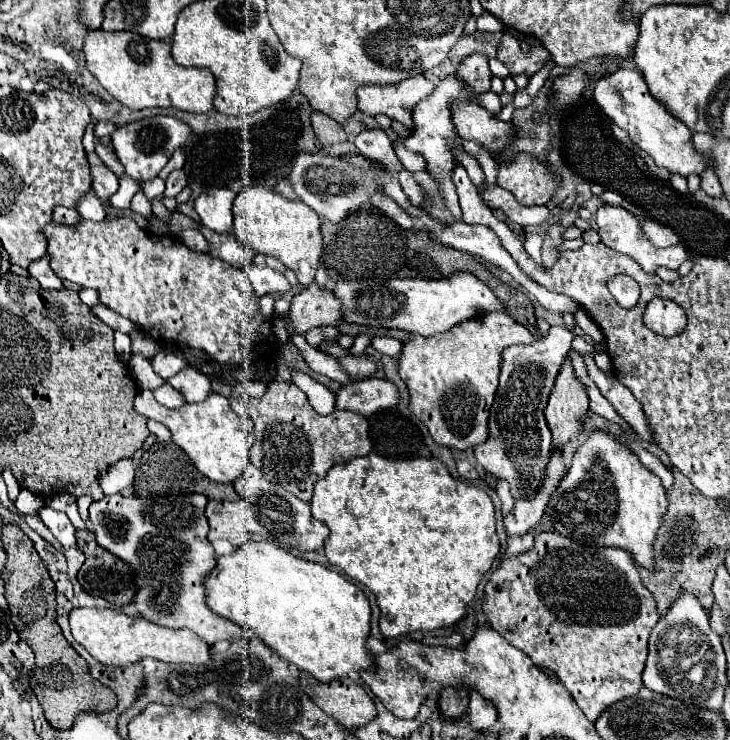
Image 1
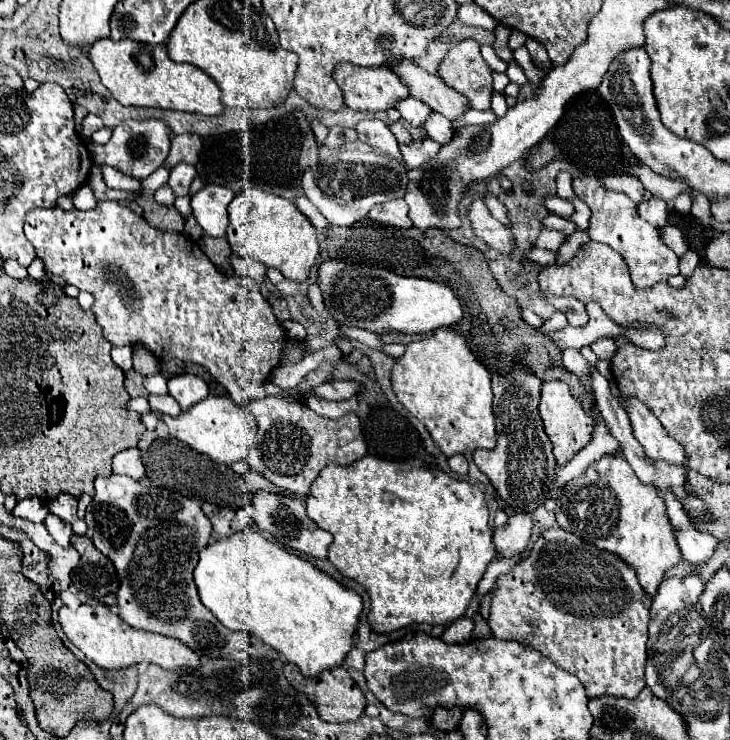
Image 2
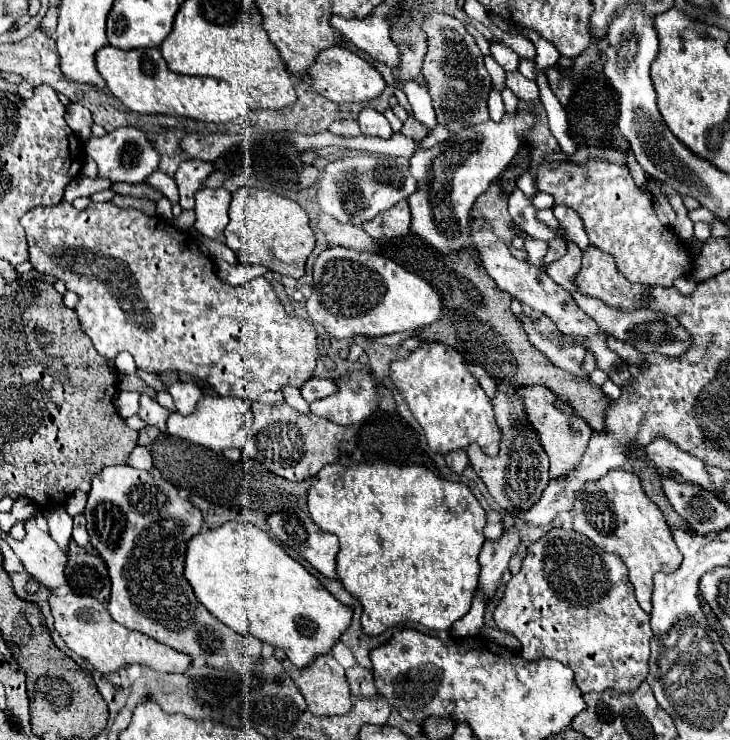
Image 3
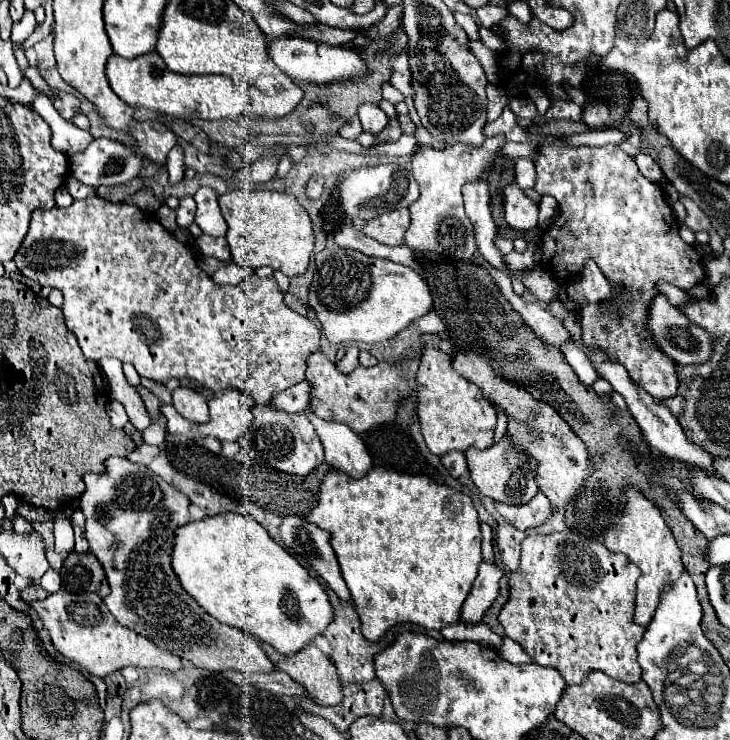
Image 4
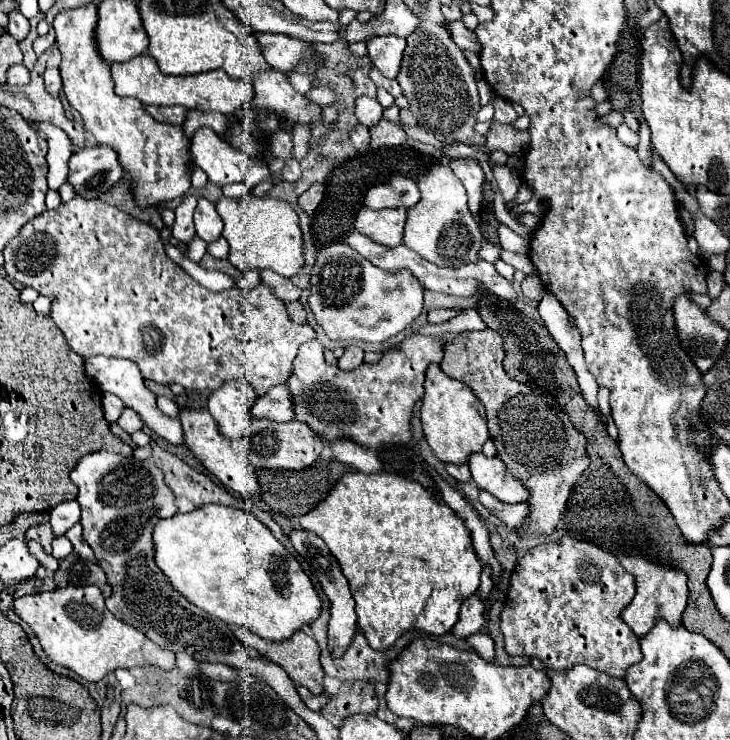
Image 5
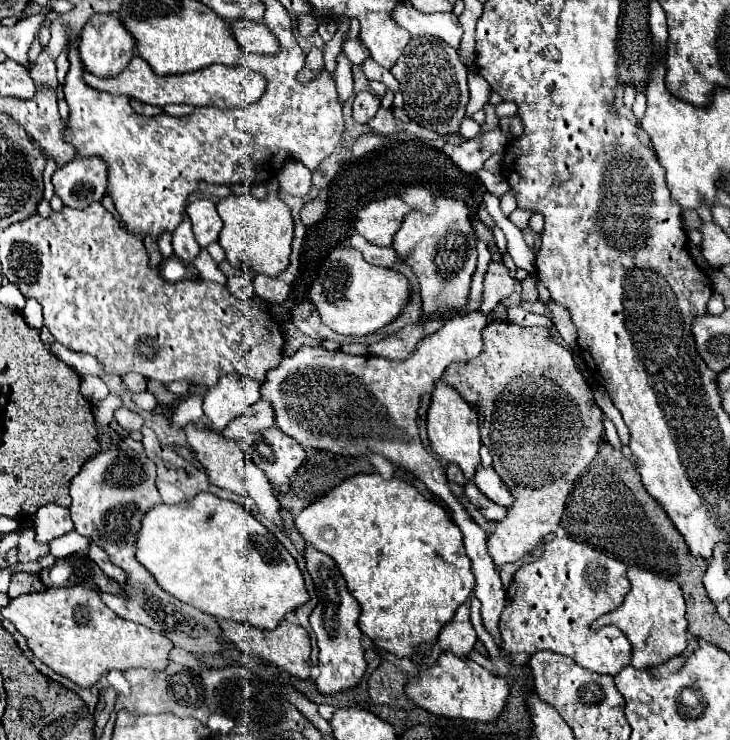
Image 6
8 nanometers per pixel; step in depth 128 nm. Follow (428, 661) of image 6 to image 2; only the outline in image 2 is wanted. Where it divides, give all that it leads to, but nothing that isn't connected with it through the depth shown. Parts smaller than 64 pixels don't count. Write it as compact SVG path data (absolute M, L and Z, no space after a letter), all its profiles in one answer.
M514 514L508 522L494 530L496 552L504 556L512 556L516 552L526 550L532 534L532 518L528 514Z

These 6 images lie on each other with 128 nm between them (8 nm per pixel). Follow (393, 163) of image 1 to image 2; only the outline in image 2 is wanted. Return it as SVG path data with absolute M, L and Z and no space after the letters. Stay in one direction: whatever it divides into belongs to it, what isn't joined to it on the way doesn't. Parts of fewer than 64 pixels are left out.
M376 118L362 120L362 122L356 126L356 132L358 132L358 140L360 140L360 142L364 142L364 144L368 144L368 146L372 146L372 148L382 150L384 154L392 156L394 160L402 160L398 142L396 142L394 134L390 132L390 128L388 128L382 120L376 120Z

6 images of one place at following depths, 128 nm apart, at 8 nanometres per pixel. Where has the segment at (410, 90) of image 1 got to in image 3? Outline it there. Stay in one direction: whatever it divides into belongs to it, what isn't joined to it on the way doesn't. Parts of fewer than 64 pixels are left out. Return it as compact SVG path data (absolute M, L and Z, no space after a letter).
M330 48L320 52L316 64L310 68L310 78L306 80L306 84L310 84L310 88L330 98L332 102L356 102L356 104L368 104L370 100L378 98L386 88L386 82L374 64L366 62L358 54L344 48Z

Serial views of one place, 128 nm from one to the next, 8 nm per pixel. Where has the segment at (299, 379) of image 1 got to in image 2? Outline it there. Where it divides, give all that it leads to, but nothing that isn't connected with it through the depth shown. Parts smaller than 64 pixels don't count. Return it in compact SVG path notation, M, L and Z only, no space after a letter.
M314 390L306 392L306 402L316 414L326 416L326 418L340 418L346 412L356 412L358 410L356 398L352 398L348 402L328 402L322 396L318 396Z

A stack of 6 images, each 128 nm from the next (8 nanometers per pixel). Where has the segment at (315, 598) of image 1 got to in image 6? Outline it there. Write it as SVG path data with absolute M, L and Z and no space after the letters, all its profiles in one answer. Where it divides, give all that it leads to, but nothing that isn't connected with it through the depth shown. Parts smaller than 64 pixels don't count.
M202 492L180 506L158 504L152 508L142 520L136 546L140 564L152 572L156 582L166 592L216 618L246 622L260 630L274 630L282 620L286 620L286 614L296 612L310 600L304 586L304 576L284 544L278 542L278 538L244 506L238 502L220 500L208 492Z

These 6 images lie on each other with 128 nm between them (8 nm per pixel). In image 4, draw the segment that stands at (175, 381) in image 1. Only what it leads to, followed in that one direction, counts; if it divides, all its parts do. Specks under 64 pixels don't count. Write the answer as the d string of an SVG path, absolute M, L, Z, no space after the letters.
M178 386L172 392L172 406L190 422L208 422L206 398L192 388Z

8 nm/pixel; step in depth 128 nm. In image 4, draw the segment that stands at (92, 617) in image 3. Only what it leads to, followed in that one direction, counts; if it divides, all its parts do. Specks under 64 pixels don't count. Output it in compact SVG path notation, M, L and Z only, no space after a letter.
M60 590L56 594L50 594L44 600L30 604L36 612L40 612L40 618L44 622L44 628L50 632L52 644L58 652L62 652L66 658L78 662L82 668L86 668L94 676L108 676L114 670L122 670L126 666L142 666L142 668L162 668L168 672L176 672L182 668L182 660L156 644L152 644L148 638L120 626L116 618L110 614L110 610L104 606L102 598L94 592L86 594L72 594L66 590Z

